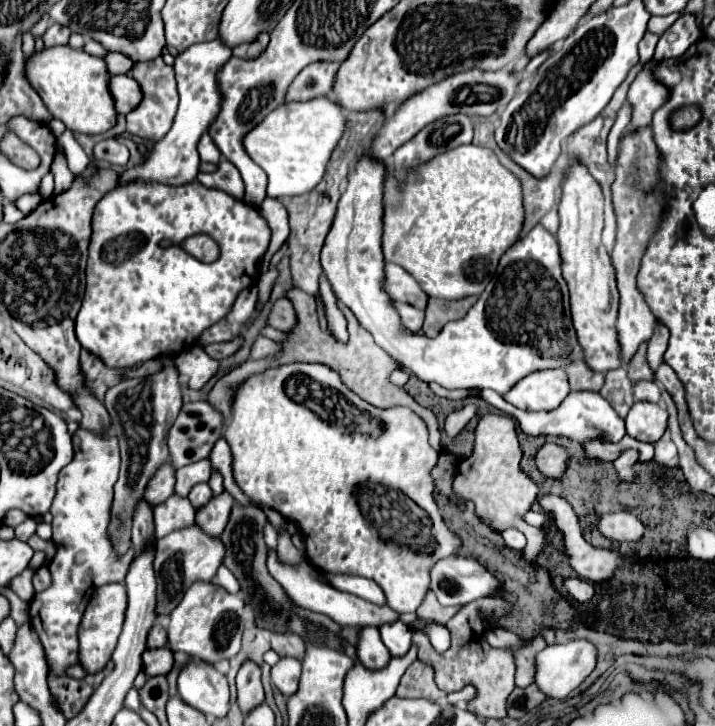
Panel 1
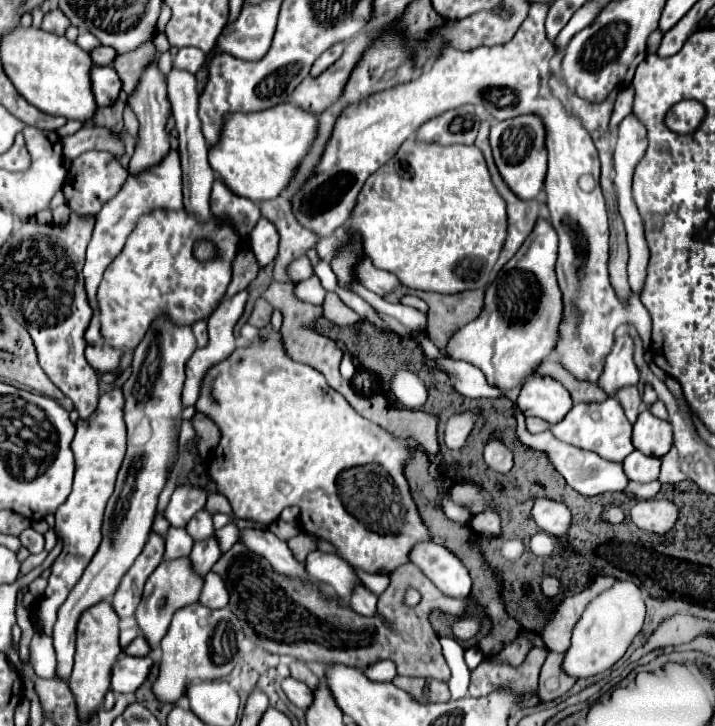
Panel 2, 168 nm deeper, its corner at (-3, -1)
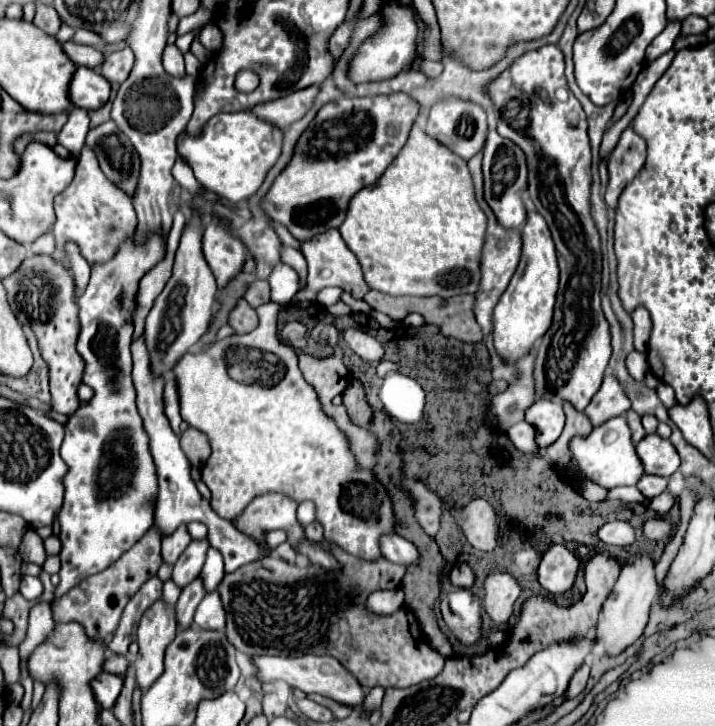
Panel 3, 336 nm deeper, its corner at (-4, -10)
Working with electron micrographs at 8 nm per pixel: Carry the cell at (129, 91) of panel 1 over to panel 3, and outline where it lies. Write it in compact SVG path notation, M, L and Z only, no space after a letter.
M76 67L68 85L68 97L74 107L98 109L110 97L110 83L90 67Z

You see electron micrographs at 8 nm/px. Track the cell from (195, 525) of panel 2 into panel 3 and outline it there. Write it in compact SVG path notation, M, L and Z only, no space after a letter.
M200 539L200 541L192 541L186 551L180 555L180 559L174 565L172 571L172 579L178 587L186 587L186 583L194 581L204 565L206 559L206 551L208 551L208 541Z

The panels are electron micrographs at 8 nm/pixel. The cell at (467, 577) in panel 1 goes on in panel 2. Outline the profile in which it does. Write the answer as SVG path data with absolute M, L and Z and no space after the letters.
M421 542L411 552L411 562L445 594L447 598L467 598L473 580L465 564L435 542Z

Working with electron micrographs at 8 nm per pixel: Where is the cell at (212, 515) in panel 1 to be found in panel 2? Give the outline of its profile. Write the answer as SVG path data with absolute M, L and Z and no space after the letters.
M213 534L213 538L195 542L195 546L191 550L191 560L193 560L193 568L199 574L205 576L211 570L211 566L217 562L217 558L221 558L221 548L219 548L219 540L215 534Z

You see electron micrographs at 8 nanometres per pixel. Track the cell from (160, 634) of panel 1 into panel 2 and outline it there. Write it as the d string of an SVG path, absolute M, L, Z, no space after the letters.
M139 634L139 636L127 646L127 654L129 654L129 656L147 656L149 652L151 652L151 648L147 646L143 634Z

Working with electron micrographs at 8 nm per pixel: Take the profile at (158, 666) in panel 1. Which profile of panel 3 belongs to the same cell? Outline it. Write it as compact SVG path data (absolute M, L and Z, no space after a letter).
M102 671L94 677L90 687L92 687L92 693L94 693L98 705L112 709L112 705L116 703L118 695L120 695L120 689L122 689L122 677Z

